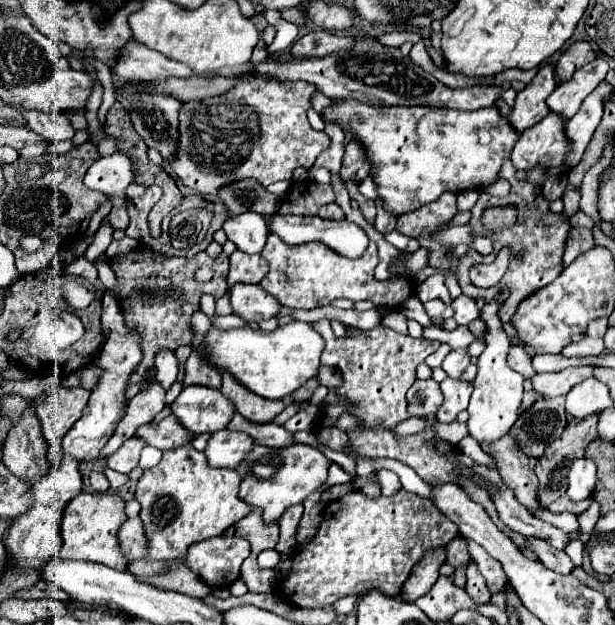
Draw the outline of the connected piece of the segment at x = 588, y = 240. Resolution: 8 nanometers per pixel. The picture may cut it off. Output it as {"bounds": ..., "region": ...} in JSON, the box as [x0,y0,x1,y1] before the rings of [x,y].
{"bounds":[563,229,595,265],"region":[[[571,229],[569,233],[569,241],[565,243],[565,255],[563,255],[563,263],[569,265],[577,255],[581,255],[583,251],[591,249],[595,245],[591,229]]]}

